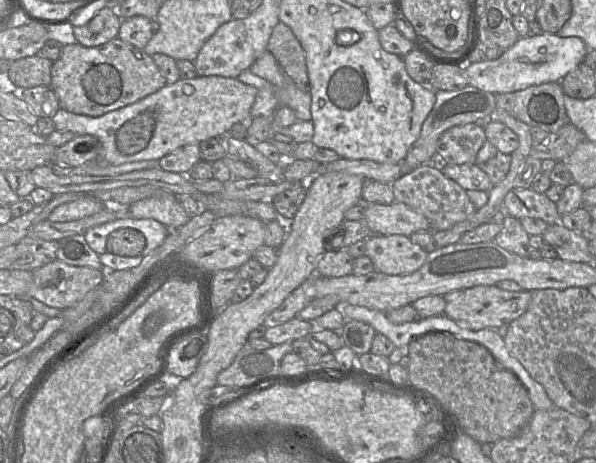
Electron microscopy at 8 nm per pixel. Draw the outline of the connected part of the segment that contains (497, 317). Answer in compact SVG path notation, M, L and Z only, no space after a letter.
M479 285L451 291L443 297L446 302L444 315L471 330L477 331L498 329L519 318L527 310L532 299L532 292L528 290L511 292L500 289L496 285Z

